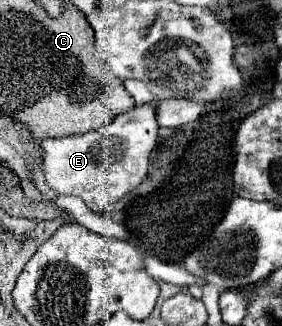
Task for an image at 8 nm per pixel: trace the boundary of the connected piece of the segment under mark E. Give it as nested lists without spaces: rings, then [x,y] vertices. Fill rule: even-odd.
[[[155,102],[135,106],[117,116],[111,124],[79,136],[47,138],[43,142],[43,172],[51,190],[57,194],[73,194],[81,198],[93,212],[103,214],[109,204],[135,190],[147,176],[149,154],[157,144],[159,124],[155,118]]]

